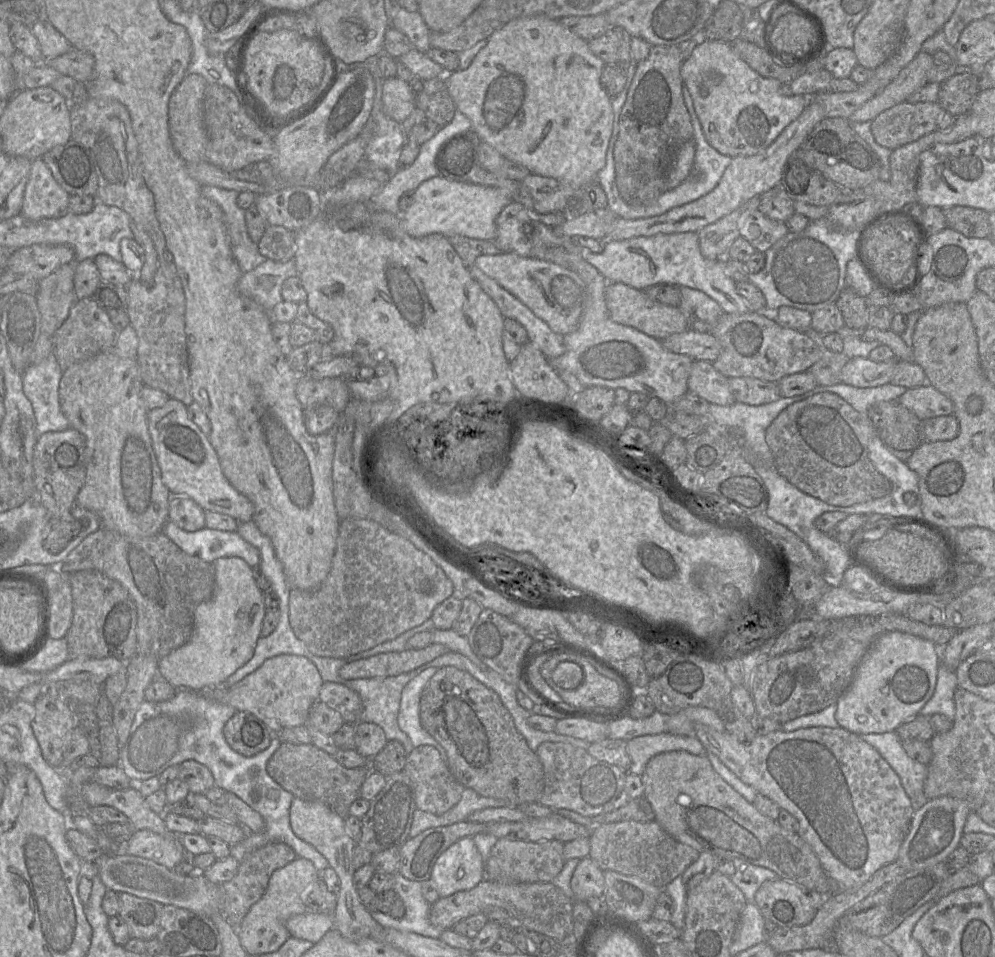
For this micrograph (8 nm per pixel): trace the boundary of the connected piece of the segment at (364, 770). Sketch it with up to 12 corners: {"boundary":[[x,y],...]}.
{"boundary":[[282,742],[269,776],[343,819],[371,771],[312,743]]}

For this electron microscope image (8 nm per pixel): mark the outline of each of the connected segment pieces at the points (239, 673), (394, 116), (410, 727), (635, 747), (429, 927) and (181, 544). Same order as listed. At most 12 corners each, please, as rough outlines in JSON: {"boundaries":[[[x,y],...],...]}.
{"boundaries":[[[289,606],[275,630],[258,639],[253,657],[223,685],[234,685],[267,659],[282,654],[312,653],[289,622]],[[383,79],[382,110],[403,123],[416,107],[408,83]],[[427,668],[402,690],[397,718],[413,748],[444,748],[423,729],[422,691],[437,670]],[[669,732],[626,743],[629,773],[642,775],[662,752],[706,754],[697,736]],[[394,874],[394,890],[405,905],[400,919],[370,912],[382,927],[439,938],[430,923],[431,904],[421,882]],[[167,521],[163,533],[182,551],[212,563],[242,558],[259,568],[259,550],[237,531],[187,532]]]}

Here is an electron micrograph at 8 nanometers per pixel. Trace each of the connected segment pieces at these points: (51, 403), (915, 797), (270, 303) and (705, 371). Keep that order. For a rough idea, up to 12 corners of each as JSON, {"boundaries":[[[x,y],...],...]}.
{"boundaries":[[[54,352],[23,373],[38,435],[70,427]],[[896,731],[861,734],[898,775],[912,809],[928,800],[928,766],[907,755]],[[267,259],[242,274],[238,290],[271,317],[294,260]],[[694,360],[688,391],[721,406],[734,403],[729,378]]]}

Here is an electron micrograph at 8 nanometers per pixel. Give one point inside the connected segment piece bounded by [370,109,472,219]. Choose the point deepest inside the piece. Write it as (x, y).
(408, 179)

